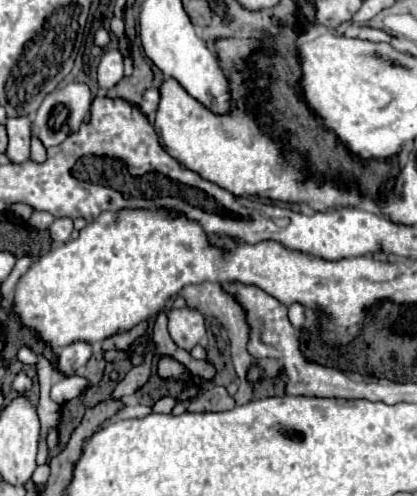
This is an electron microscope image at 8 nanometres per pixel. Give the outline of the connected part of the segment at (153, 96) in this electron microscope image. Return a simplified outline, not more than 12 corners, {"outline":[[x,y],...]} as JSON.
{"outline":[[151,87],[145,91],[139,107],[145,115],[157,109],[159,87]]}

